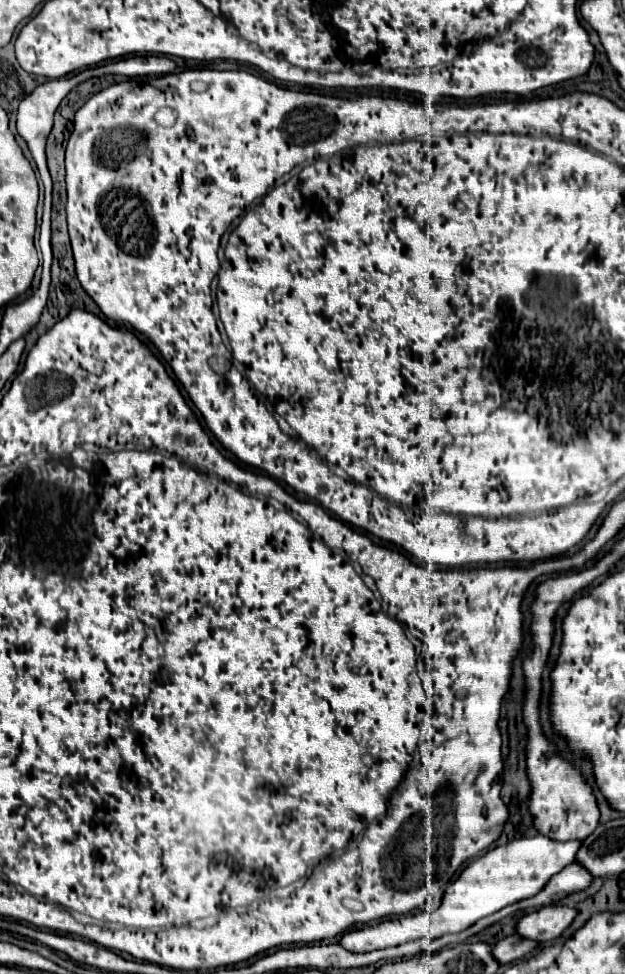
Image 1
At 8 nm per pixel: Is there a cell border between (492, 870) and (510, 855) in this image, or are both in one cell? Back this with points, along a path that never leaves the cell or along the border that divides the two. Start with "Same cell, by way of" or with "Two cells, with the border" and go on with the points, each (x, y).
Same cell, by way of (507, 869)

